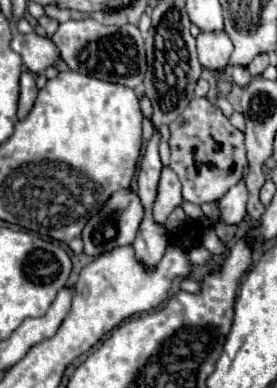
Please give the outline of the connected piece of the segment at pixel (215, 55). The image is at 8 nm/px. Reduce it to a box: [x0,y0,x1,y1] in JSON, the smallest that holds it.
[197,33,233,71]

